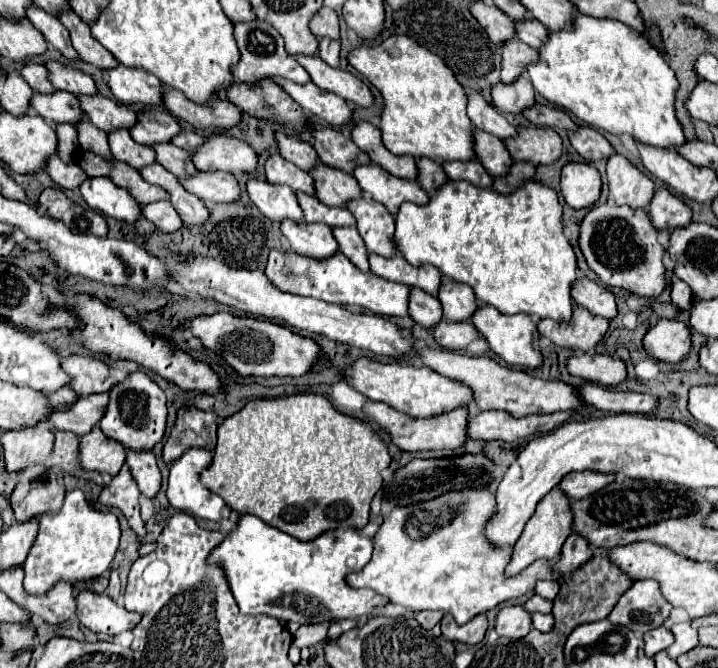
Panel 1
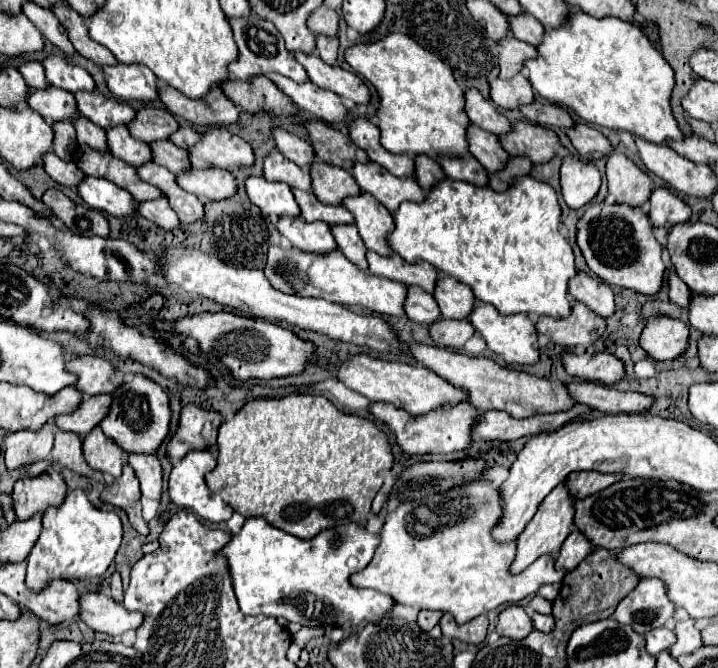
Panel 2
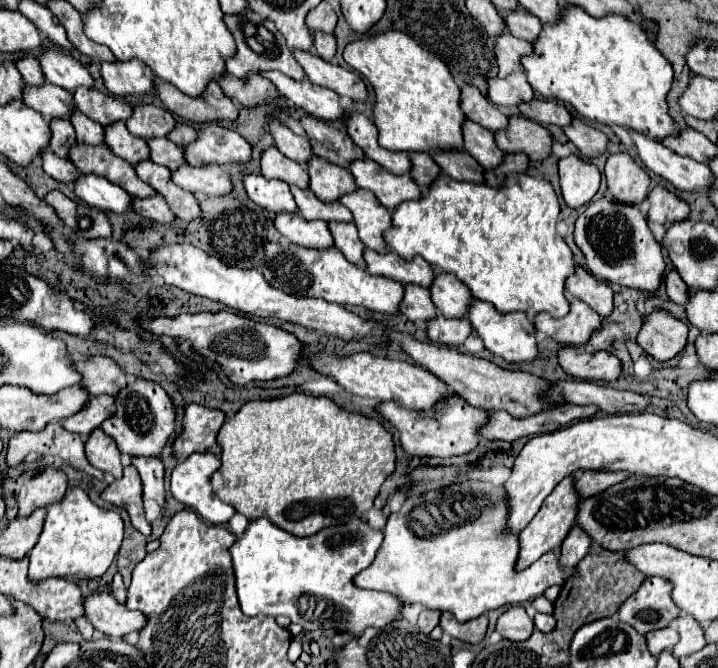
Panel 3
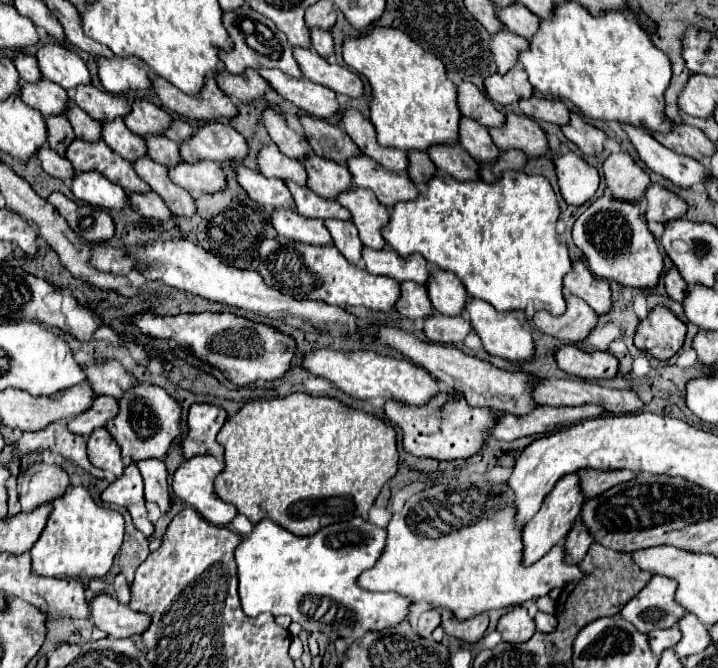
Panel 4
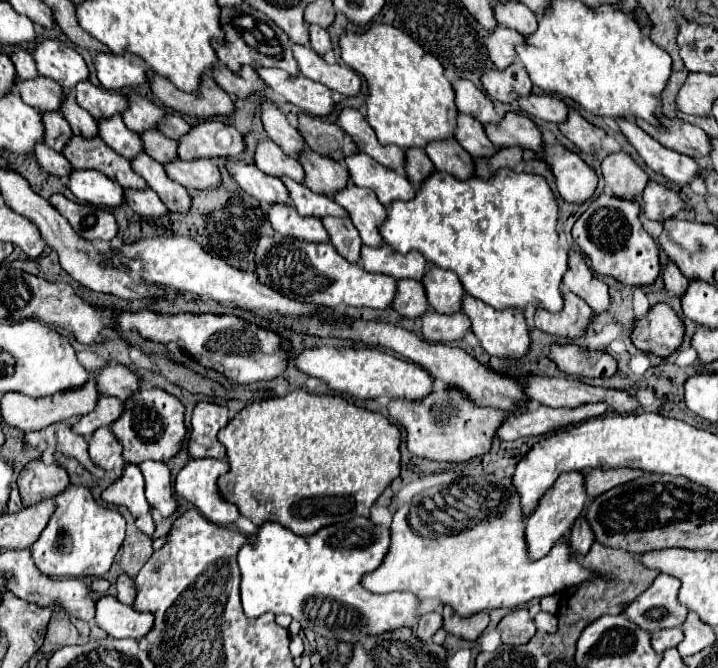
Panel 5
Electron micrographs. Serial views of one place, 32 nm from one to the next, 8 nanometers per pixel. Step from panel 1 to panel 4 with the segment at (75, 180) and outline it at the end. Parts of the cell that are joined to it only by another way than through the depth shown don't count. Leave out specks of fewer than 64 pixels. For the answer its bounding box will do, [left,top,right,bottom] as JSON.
[36,146,74,180]

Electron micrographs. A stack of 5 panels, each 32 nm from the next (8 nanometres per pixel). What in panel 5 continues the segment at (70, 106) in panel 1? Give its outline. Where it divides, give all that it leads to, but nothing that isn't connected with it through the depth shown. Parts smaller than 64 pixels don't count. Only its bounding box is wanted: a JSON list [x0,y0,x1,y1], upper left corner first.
[16,76,64,112]

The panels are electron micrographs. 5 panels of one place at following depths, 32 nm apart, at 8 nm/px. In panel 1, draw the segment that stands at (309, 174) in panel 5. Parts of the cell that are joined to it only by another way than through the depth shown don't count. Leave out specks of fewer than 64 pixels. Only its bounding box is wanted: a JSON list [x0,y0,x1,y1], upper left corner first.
[312,162,362,206]

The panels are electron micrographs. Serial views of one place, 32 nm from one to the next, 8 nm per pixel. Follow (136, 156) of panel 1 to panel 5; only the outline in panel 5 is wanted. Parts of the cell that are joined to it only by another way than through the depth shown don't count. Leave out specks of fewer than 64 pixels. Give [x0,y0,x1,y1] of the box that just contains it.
[98,116,142,160]

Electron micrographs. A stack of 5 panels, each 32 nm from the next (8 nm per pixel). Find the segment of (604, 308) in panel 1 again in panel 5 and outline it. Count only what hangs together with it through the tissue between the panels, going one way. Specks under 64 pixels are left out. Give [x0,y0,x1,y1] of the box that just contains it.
[562,250,610,312]

